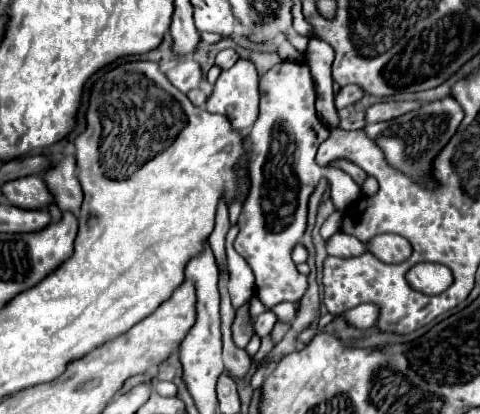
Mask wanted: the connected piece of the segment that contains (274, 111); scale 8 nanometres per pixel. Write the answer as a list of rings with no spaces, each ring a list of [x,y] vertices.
[[[281,62],[271,68],[259,82],[261,86],[261,104],[257,122],[249,134],[251,146],[251,162],[249,162],[249,194],[243,202],[243,210],[239,216],[239,234],[235,238],[235,250],[247,260],[257,280],[259,300],[271,308],[283,300],[297,302],[307,290],[307,276],[299,274],[293,260],[291,250],[301,240],[307,228],[307,198],[317,188],[319,180],[326,178],[331,184],[331,200],[337,210],[344,211],[361,197],[361,188],[339,168],[321,168],[315,164],[315,152],[323,140],[329,138],[329,128],[317,118],[315,112],[315,80],[309,72],[309,66],[303,62]]]

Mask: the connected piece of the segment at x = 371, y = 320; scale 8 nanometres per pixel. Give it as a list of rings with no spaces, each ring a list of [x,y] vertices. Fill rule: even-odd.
[[[361,304],[361,306],[345,312],[343,316],[353,326],[371,328],[371,326],[375,326],[375,318],[379,318],[379,308],[375,308],[375,304]]]

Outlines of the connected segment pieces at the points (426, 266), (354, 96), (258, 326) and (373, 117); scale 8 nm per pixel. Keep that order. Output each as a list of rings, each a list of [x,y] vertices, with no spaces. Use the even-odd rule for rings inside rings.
[[[421,262],[411,266],[411,270],[407,272],[407,282],[413,290],[419,290],[423,294],[441,294],[451,286],[453,274],[443,264]]]
[[[347,84],[335,96],[335,106],[337,106],[337,110],[341,110],[341,108],[345,108],[345,106],[349,106],[349,104],[361,100],[361,98],[363,98],[363,88],[355,86],[355,84]]]
[[[271,310],[263,312],[263,314],[255,320],[255,332],[257,332],[257,336],[259,336],[259,338],[269,336],[269,332],[273,330],[273,324],[275,324],[275,322],[277,322],[277,318],[275,318],[275,314],[273,314]]]
[[[379,102],[379,104],[373,104],[367,110],[365,120],[369,124],[383,122],[383,120],[393,120],[393,118],[399,118],[399,116],[419,108],[419,106],[421,106],[421,102]]]

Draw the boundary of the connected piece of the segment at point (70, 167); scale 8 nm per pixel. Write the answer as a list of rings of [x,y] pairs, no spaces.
[[[67,156],[61,162],[53,164],[53,168],[49,168],[43,178],[47,188],[51,190],[51,194],[55,196],[55,204],[61,210],[71,210],[73,214],[79,212],[81,202],[83,202],[83,192],[81,192],[81,184],[75,176],[75,158]]]

